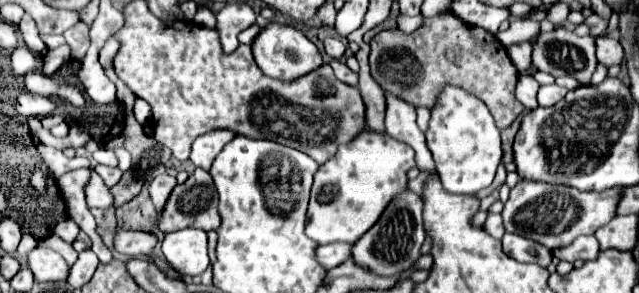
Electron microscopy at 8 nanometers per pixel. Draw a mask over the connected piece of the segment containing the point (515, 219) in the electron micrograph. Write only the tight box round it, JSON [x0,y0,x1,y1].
[502,181,618,249]

